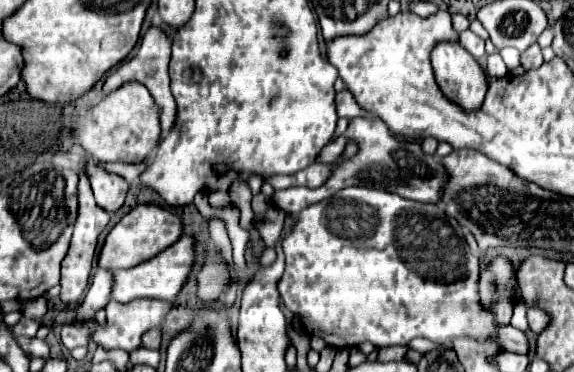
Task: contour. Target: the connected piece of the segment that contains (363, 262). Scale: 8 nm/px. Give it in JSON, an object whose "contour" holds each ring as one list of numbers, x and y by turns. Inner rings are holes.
{"contour":[[346,187,334,197,302,209,282,247,286,271,278,281,280,297,302,321,308,335,322,337,330,347,354,347,362,341,370,341,376,347,390,347,406,345,414,337,450,343,462,335,496,335,506,351,530,353,528,337,522,331,510,325,494,325,492,315,482,311,478,301,480,261,474,253,470,255,468,243,456,233,438,205,408,201,380,189],[400,215,408,215,408,223]]}

